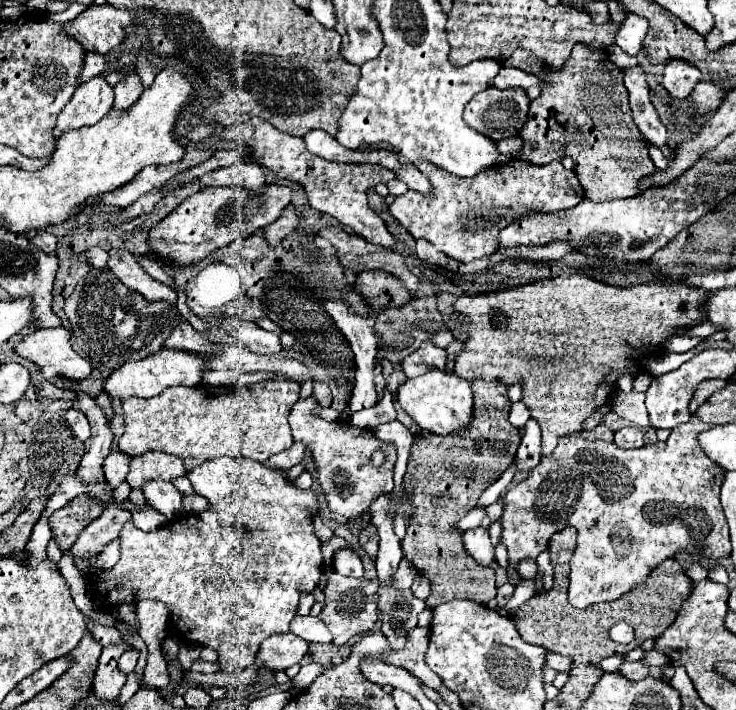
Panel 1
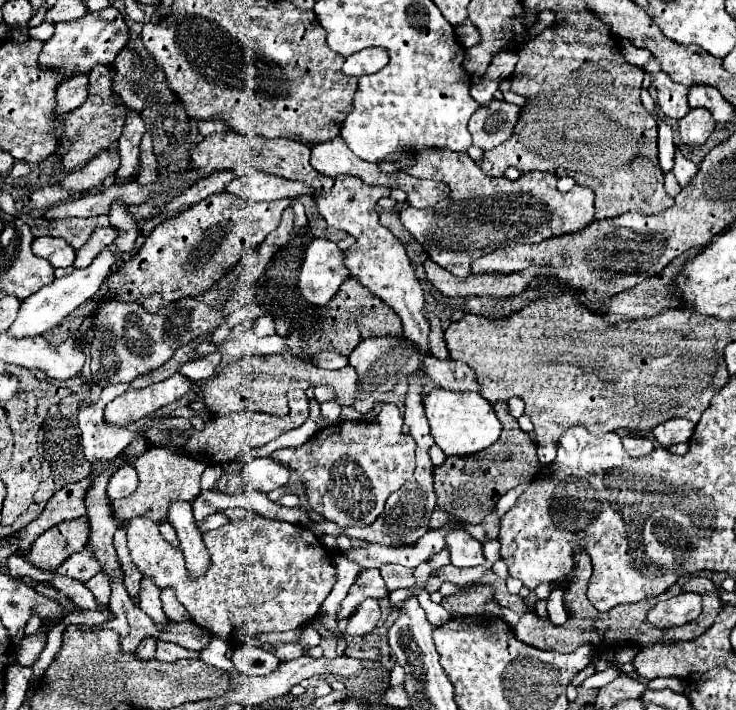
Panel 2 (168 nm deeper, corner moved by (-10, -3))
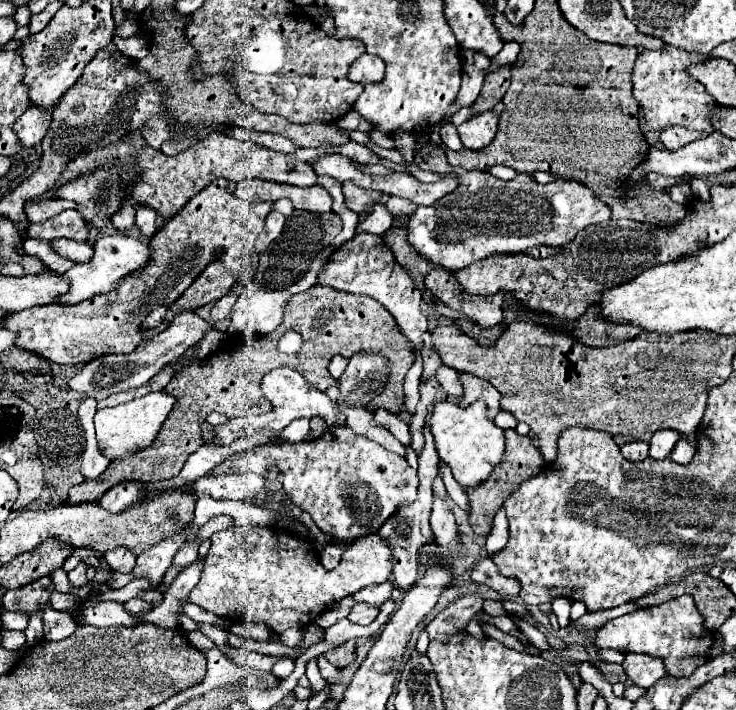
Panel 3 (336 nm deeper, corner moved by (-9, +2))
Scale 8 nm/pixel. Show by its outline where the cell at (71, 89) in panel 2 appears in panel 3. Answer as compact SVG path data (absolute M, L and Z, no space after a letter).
M33 104L29 108L29 112L25 112L21 116L21 120L17 120L17 124L13 126L13 130L17 132L21 144L25 144L29 148L29 146L35 146L35 144L39 144L43 140L45 132L51 126L53 110L55 110L55 106L45 108L45 106Z

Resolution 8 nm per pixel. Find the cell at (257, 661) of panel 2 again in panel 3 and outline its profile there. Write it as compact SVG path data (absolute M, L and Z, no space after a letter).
M281 656L281 658L275 658L271 672L273 672L277 678L287 678L287 676L293 672L293 668L295 668L295 660Z

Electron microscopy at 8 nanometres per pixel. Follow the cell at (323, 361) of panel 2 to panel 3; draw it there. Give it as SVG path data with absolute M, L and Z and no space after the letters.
M340 355L333 356L333 358L331 358L331 364L329 364L331 376L335 376L335 379L339 379L348 365L348 362L348 359Z

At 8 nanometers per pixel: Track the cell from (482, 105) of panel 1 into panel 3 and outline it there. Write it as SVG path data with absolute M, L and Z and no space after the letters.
M485 110L481 114L471 116L457 130L465 148L481 150L495 138L497 126L499 126L499 114L495 110Z

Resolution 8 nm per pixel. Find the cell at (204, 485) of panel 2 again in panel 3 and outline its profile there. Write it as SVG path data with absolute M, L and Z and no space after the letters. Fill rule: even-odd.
M331 426L319 438L301 444L261 444L249 452L241 452L225 458L207 476L227 474L229 468L235 472L254 472L265 476L266 470L271 466L276 466L283 474L283 492L291 498L291 502L299 506L303 512L309 512L315 524L323 532L331 534L335 540L337 538L353 540L365 534L375 534L377 528L399 508L399 504L415 500L417 484L419 484L417 470L411 468L403 456L385 450L381 444L369 440L367 436L355 434L349 426ZM355 482L365 482L371 494L355 494L355 488L343 488L345 484L355 484Z

